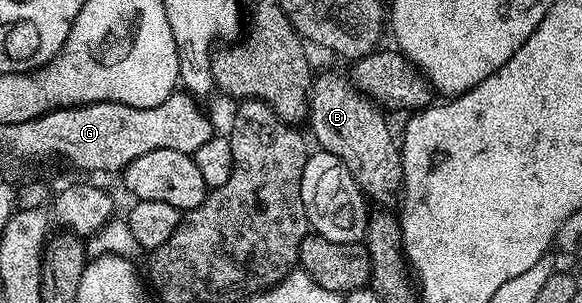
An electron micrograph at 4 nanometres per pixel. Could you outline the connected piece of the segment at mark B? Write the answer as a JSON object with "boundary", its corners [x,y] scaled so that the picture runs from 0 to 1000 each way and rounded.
{"boundary":[[[557,234],[550,248],[548,238],[534,271],[526,419],[536,429],[545,479],[564,508],[558,515],[595,545],[619,627],[646,677],[679,673],[694,611],[687,475],[667,422],[665,386],[655,356],[605,277],[596,244]]]}

